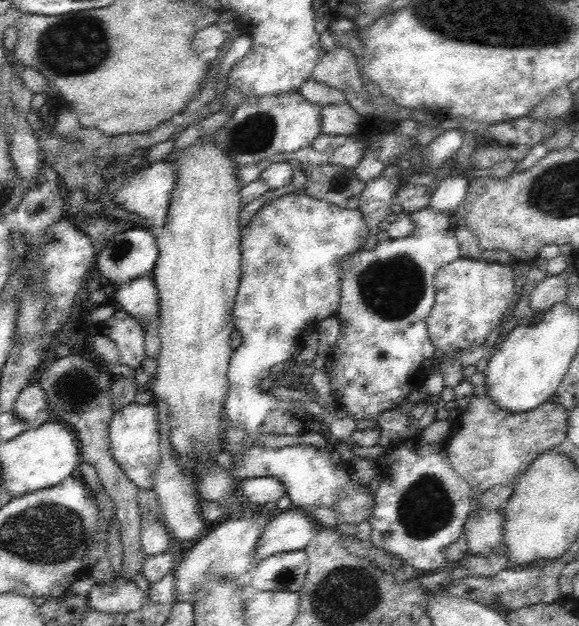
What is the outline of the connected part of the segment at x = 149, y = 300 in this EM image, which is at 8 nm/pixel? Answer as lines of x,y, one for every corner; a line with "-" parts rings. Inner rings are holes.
142,276
122,282
115,291
115,300
125,314
139,320
145,329
156,328
159,322
159,292
151,276

